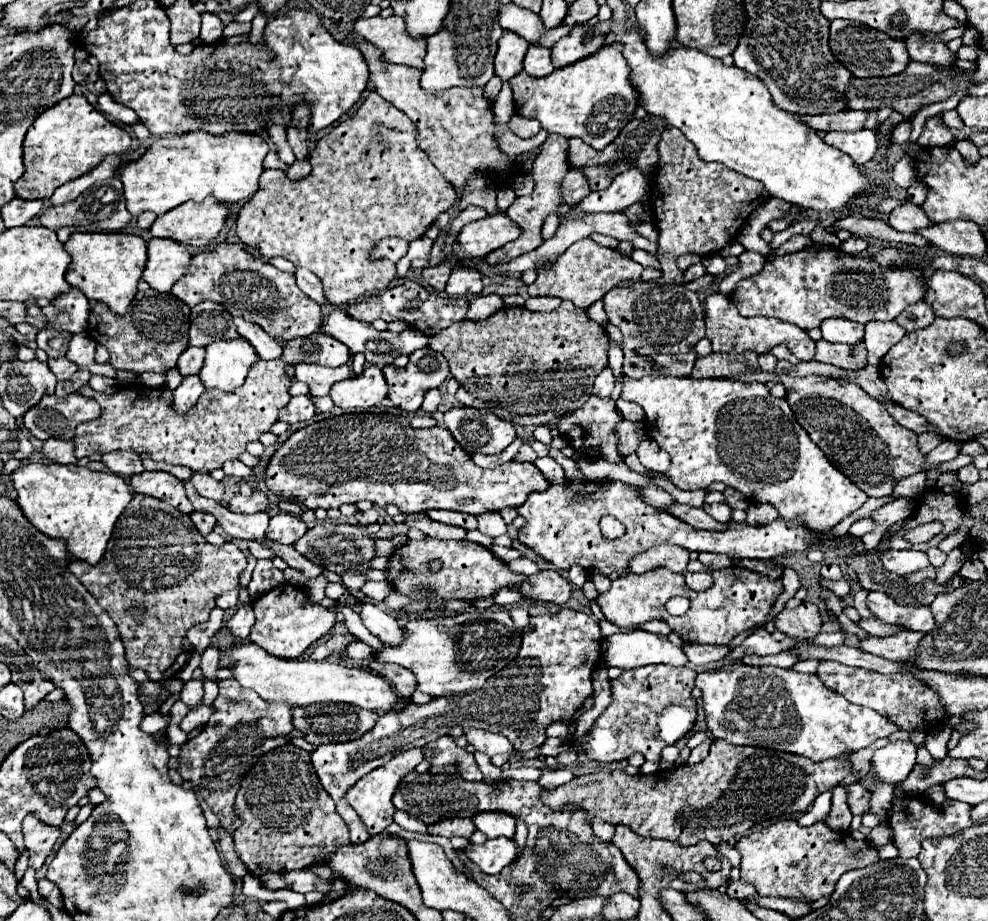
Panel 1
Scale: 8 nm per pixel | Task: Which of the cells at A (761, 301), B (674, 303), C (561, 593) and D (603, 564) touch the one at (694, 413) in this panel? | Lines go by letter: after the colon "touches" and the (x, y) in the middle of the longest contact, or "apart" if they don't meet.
A: apart
B: touches (656, 375)
C: apart
D: touches (803, 526)

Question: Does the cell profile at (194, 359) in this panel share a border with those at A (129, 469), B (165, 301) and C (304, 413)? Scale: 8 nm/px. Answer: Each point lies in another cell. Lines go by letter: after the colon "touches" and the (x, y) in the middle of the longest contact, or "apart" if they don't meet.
A: apart
B: touches (180, 355)
C: apart

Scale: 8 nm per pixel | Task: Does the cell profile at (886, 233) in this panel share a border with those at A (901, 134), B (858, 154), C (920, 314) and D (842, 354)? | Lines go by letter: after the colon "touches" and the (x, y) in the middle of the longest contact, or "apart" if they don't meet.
A: apart
B: apart
C: apart
D: apart

